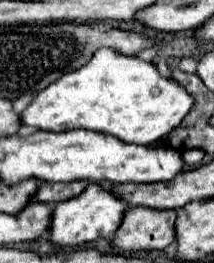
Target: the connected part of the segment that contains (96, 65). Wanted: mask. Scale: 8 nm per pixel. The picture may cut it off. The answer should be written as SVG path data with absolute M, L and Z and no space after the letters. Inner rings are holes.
M100 49L96 55L80 69L62 75L56 83L50 83L38 97L22 111L22 123L44 129L44 131L68 131L68 129L90 129L100 133L116 135L126 143L154 143L176 129L184 115L192 109L192 95L180 87L180 83L172 83L166 75L162 75L154 63L142 61L134 55L120 55L112 49Z

